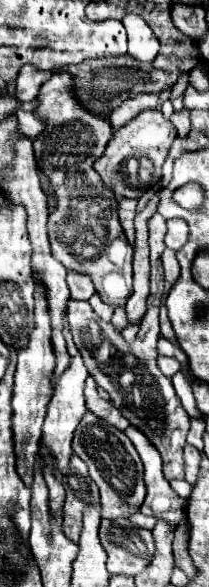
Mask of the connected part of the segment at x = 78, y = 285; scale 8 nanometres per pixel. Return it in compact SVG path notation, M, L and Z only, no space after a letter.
M70 271L66 275L66 283L70 287L70 293L72 293L72 299L90 299L94 295L94 285L90 281L90 277L86 275L80 275L80 273L74 273Z

